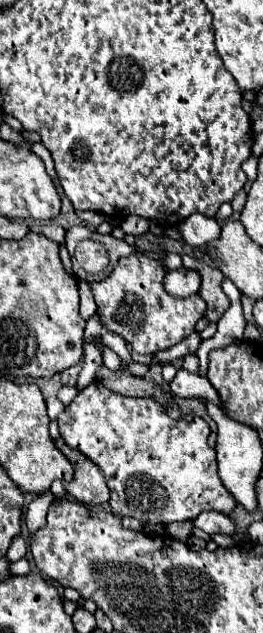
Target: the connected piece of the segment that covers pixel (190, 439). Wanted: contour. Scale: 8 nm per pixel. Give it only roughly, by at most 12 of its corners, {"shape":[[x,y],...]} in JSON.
{"shape":[[99,382],[57,418],[115,516],[231,514],[211,430]]}

